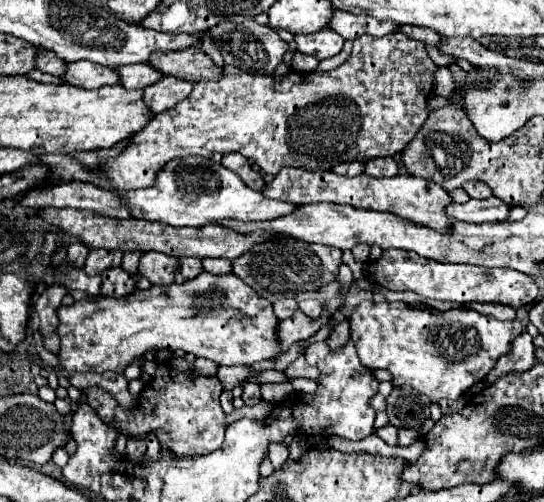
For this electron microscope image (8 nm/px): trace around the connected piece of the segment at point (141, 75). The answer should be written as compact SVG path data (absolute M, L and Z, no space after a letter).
M129 64L129 66L113 68L113 70L119 74L121 86L125 88L147 88L161 78L161 74L153 70L153 66L149 64Z

